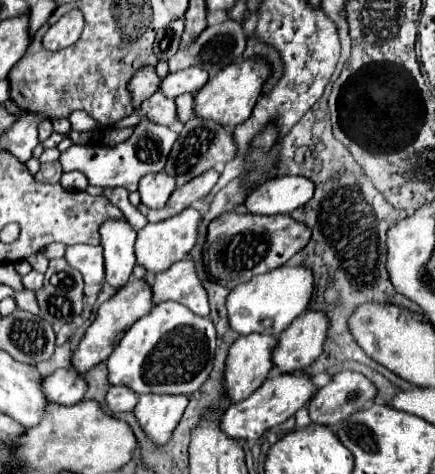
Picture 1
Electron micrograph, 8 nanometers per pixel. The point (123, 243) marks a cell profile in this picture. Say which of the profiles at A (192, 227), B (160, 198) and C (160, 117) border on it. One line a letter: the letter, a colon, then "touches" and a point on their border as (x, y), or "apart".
A: touches (133, 248)
B: apart
C: apart

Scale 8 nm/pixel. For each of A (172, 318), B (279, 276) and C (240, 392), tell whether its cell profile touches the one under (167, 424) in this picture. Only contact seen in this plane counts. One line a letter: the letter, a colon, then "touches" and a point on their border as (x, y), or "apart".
A: touches (164, 393)
B: apart
C: apart

